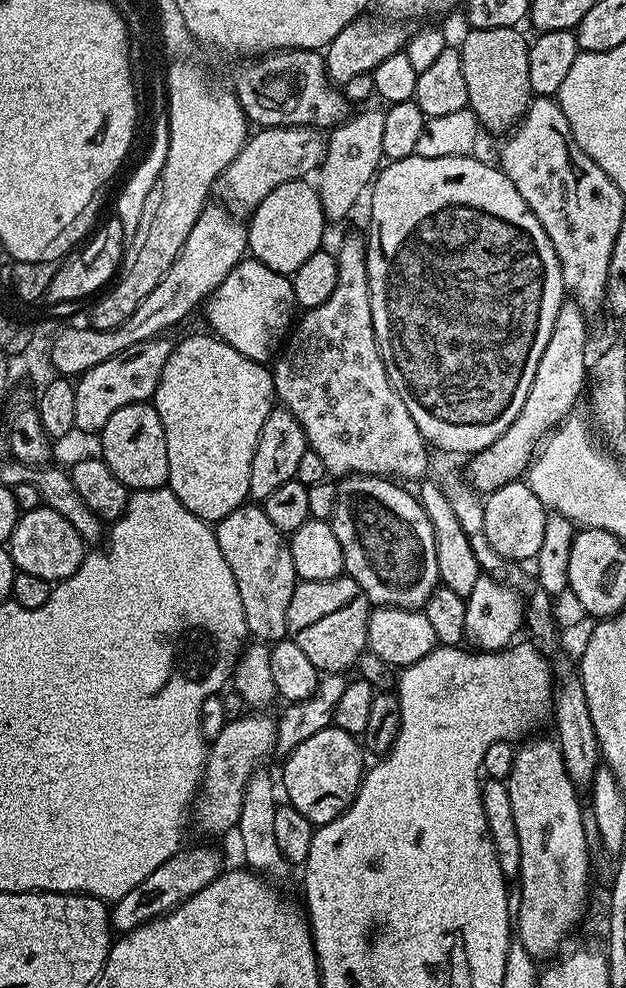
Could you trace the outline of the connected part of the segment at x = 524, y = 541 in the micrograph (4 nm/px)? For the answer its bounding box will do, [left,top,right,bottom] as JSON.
[484,479,548,561]

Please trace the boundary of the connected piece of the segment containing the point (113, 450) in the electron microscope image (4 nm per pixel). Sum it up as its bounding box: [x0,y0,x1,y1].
[98,403,167,490]

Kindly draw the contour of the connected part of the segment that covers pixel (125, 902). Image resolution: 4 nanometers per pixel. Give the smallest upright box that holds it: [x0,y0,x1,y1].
[109,846,223,934]

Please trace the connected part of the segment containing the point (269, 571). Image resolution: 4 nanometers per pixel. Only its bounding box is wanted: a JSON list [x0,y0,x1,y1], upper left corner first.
[214,502,298,642]

